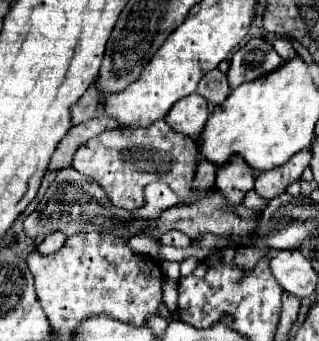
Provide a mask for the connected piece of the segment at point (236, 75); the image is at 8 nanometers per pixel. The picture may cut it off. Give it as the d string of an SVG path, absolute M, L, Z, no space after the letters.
M250 39L232 55L228 69L230 89L236 89L246 81L254 81L256 77L274 71L278 65L282 65L282 57L266 39Z

